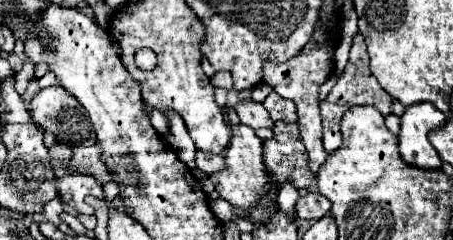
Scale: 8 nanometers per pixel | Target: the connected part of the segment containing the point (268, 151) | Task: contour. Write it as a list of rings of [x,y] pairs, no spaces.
[[[277,121],[273,131],[275,135],[263,143],[263,159],[275,185],[271,195],[277,197],[279,187],[287,183],[287,179],[291,179],[297,189],[309,187],[315,181],[315,175],[309,169],[307,151],[299,137],[297,123]]]

